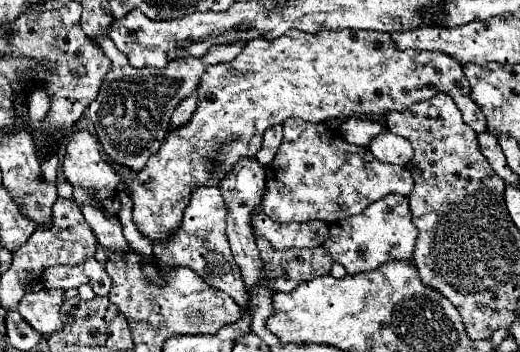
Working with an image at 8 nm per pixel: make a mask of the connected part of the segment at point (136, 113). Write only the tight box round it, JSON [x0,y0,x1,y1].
[89,35,243,173]

